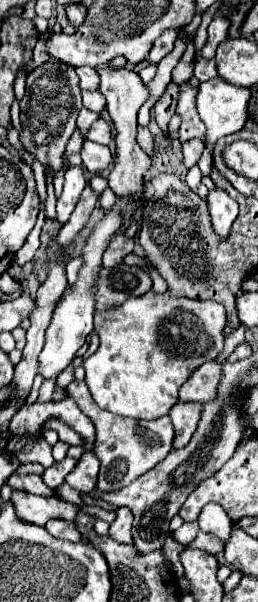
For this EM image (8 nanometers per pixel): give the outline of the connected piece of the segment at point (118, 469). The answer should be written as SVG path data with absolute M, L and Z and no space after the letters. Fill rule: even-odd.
M73 380L67 386L67 396L71 396L77 406L81 408L81 412L91 418L91 422L97 428L97 440L95 440L95 454L101 460L101 470L99 470L99 482L97 488L101 492L113 492L119 490L127 484L131 484L135 478L139 478L141 474L145 474L147 470L151 470L157 462L161 462L169 452L171 452L171 444L173 444L173 424L167 416L157 418L157 420L135 420L135 418L123 418L123 416L115 416L107 410L97 408L97 404L93 402L85 382ZM141 436L159 436L159 444L151 444L145 442Z

